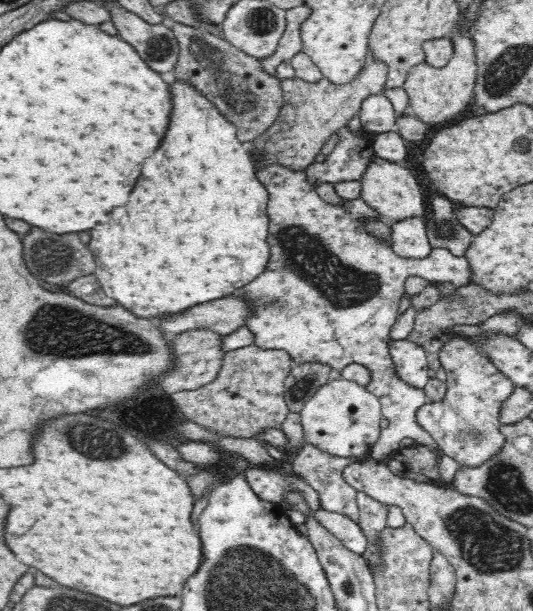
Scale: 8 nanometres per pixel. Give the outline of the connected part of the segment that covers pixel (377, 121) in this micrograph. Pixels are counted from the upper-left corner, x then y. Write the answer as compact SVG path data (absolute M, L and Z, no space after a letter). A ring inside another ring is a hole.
M382 93L367 96L357 115L369 134L393 131L396 128L395 107Z

